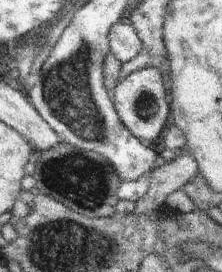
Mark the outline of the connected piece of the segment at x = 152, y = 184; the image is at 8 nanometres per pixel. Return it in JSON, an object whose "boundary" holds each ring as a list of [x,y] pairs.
{"boundary":[[[178,154],[170,163],[160,161],[147,177],[149,185],[145,196],[136,201],[135,213],[154,212],[164,204],[166,196],[183,190],[182,187],[199,174],[196,160],[190,154]]]}

